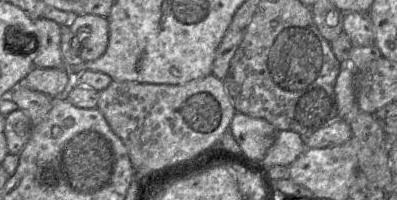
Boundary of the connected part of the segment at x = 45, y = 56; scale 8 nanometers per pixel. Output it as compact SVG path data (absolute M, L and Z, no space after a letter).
M46 18L34 20L36 47L24 48L26 53L35 51L33 59L36 68L61 68L61 31L60 25Z

